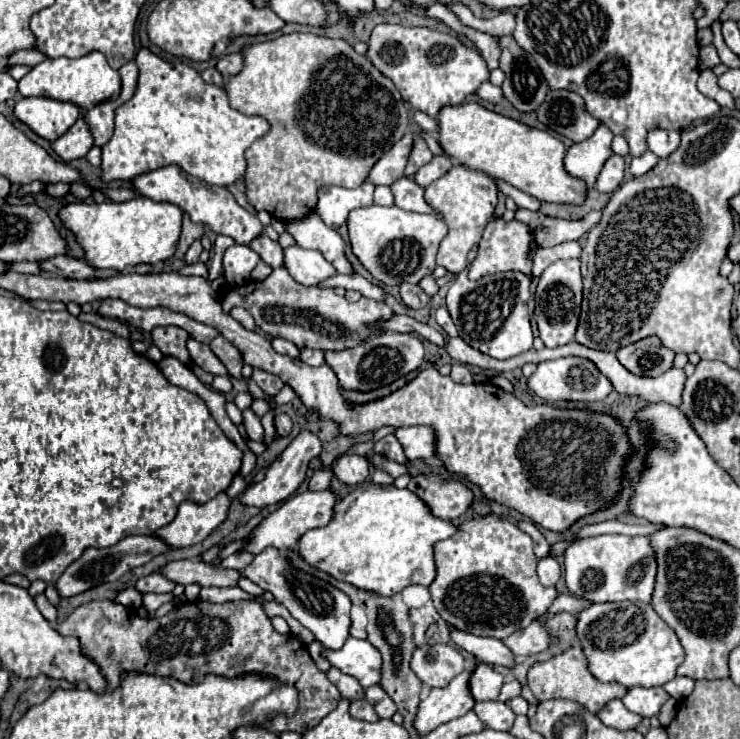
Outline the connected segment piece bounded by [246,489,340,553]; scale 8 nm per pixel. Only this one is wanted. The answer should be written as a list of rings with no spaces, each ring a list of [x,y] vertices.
[[[324,489],[324,491],[306,491],[300,493],[292,499],[288,499],[280,509],[276,509],[274,513],[270,513],[252,533],[250,533],[250,543],[246,547],[246,551],[250,553],[262,553],[266,547],[276,547],[280,551],[288,551],[294,549],[300,541],[300,537],[310,531],[310,529],[318,529],[330,523],[330,519],[334,517],[334,507],[338,503],[338,495],[332,489]]]

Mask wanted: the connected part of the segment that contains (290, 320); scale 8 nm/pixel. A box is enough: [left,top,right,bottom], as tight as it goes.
[222,267,394,351]

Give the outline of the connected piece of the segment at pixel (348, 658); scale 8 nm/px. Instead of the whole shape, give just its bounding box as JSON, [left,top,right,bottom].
[322,637,380,689]

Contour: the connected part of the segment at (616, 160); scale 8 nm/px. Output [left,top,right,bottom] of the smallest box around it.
[596,155,624,193]

